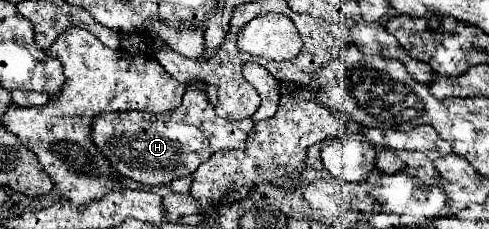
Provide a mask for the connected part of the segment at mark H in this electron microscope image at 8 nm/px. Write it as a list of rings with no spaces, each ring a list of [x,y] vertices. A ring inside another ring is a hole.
[[[256,62],[244,64],[244,78],[258,90],[262,104],[252,118],[246,120],[226,120],[216,116],[214,106],[202,92],[204,82],[188,86],[182,106],[164,114],[146,112],[102,112],[92,120],[92,142],[110,160],[110,166],[130,180],[146,186],[170,184],[178,178],[190,176],[204,160],[208,160],[218,150],[244,150],[248,134],[254,130],[258,120],[268,120],[276,114],[280,90],[278,80],[270,76],[266,68]]]

